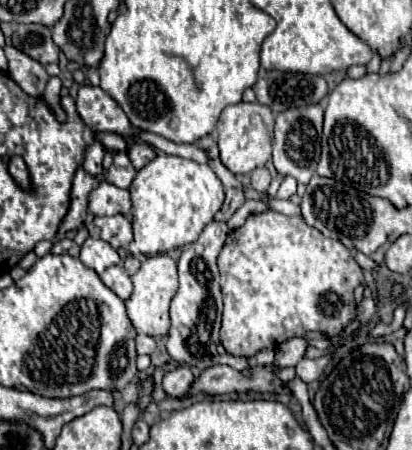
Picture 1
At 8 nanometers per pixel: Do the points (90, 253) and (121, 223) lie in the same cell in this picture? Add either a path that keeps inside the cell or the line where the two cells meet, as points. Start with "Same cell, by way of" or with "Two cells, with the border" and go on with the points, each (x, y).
Two cells, with the border (90, 236), (94, 237), (95, 239), (102, 239), (103, 241), (109, 243), (111, 247), (114, 247), (116, 250), (121, 251)

